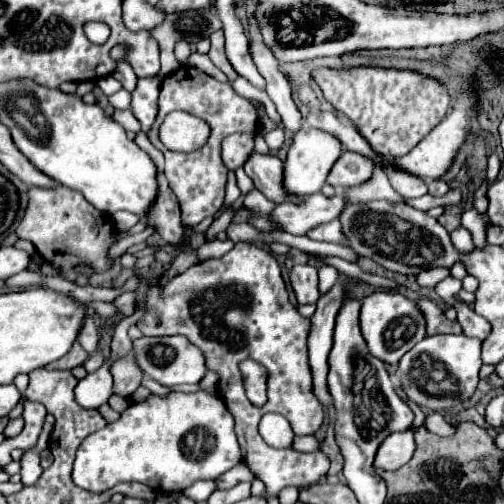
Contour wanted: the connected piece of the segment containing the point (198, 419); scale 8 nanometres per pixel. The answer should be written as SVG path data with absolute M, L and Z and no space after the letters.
M171 391L169 395L149 395L141 403L131 403L115 423L105 429L91 433L77 449L77 459L73 463L73 481L89 491L105 491L117 483L145 483L153 491L183 491L197 479L217 479L221 473L229 471L241 461L239 443L233 429L235 421L223 399L207 391L181 393Z

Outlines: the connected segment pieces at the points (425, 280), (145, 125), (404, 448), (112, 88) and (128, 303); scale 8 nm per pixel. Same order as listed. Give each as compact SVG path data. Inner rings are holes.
M435 267L435 269L427 269L421 271L415 279L419 283L419 287L432 287L434 288L439 281L443 280L450 275L450 269L443 267Z
M159 77L139 79L135 91L131 93L131 111L141 123L141 131L147 133L157 117L157 95L159 95Z
M413 429L403 433L391 433L381 445L375 455L375 467L383 471L397 471L403 467L415 451L413 443Z
M107 75L107 77L99 79L99 81L97 81L97 85L101 87L101 91L103 91L107 97L121 89L121 83L119 83L119 81L115 81L115 77L113 77L113 75Z
M123 293L113 301L113 305L117 307L119 315L131 315L135 311L135 295L133 293Z

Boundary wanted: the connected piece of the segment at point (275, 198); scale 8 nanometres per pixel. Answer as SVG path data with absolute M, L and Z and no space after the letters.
M253 153L251 159L247 159L247 163L243 165L243 169L253 179L255 189L261 191L273 203L299 203L301 197L287 195L283 187L283 163L279 157Z

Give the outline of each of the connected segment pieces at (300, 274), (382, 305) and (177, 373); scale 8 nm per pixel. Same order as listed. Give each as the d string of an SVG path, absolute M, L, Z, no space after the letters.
M309 264L293 265L293 291L299 305L305 303L317 303L319 299L319 287L317 287L317 267Z
M377 291L369 297L365 297L361 307L361 331L363 339L367 341L367 347L371 355L381 359L387 365L397 365L399 359L425 337L425 321L421 311L415 307L413 301L405 299L399 293L387 293Z
M173 335L173 337L139 337L139 339L133 341L133 353L135 353L135 361L139 363L141 371L147 373L151 379L155 379L157 383L161 383L165 387L175 387L175 385L183 385L183 383L195 385L205 375L203 353L181 335Z

